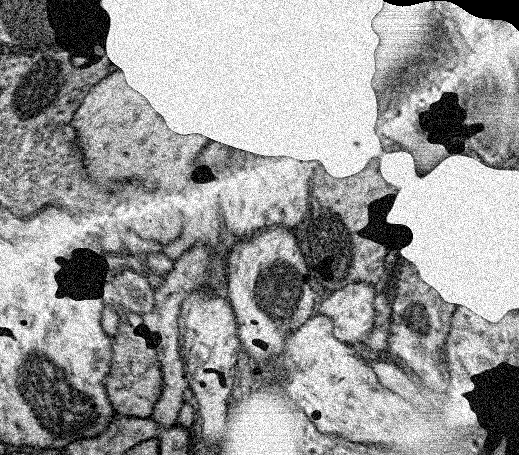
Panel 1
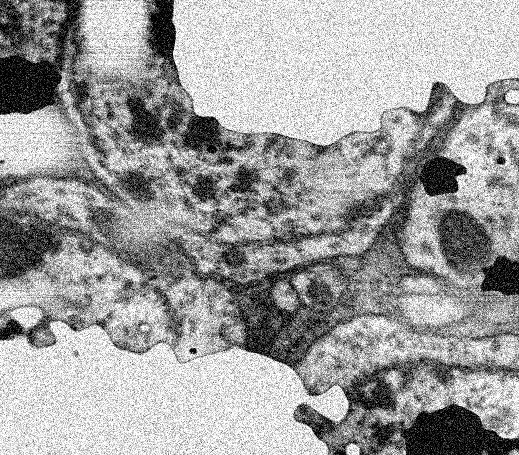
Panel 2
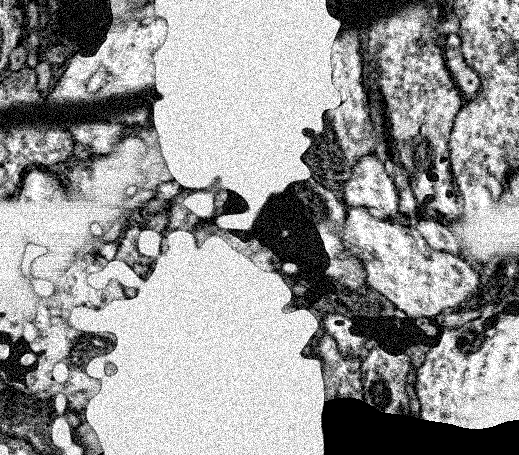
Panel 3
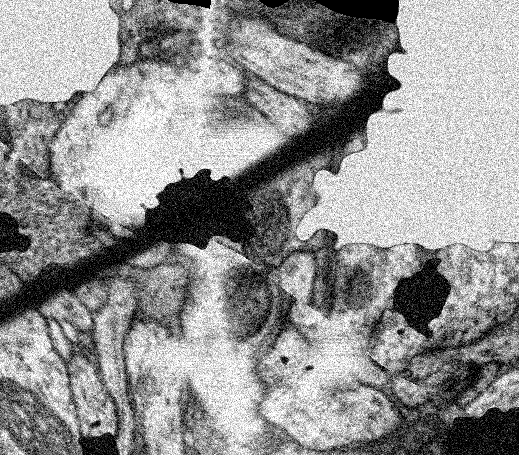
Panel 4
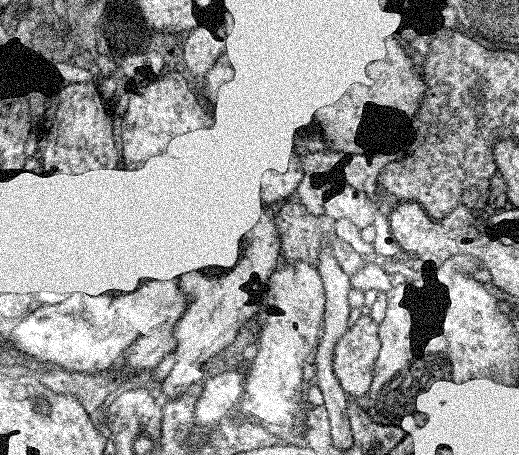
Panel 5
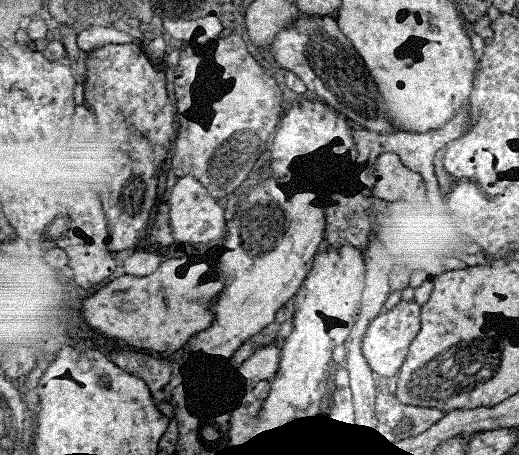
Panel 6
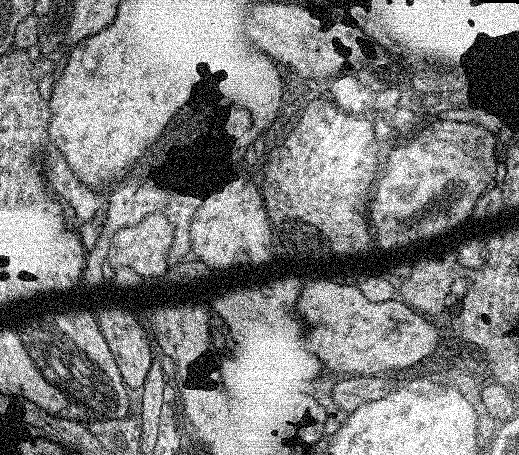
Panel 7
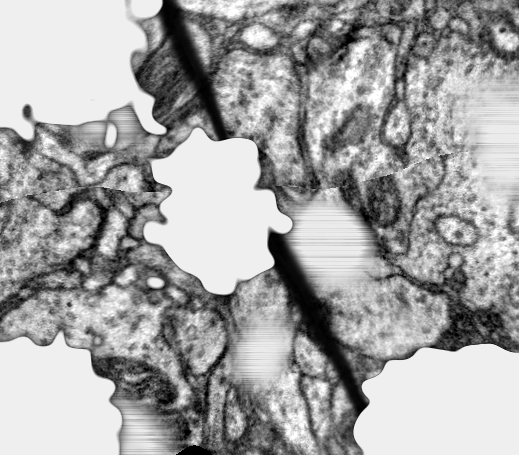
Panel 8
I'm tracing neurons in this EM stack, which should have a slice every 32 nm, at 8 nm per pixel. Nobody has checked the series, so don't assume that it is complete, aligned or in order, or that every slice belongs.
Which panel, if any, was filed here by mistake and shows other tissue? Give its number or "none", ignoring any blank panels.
2

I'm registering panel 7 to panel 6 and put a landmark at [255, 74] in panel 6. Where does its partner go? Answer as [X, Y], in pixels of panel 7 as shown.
[288, 148]

